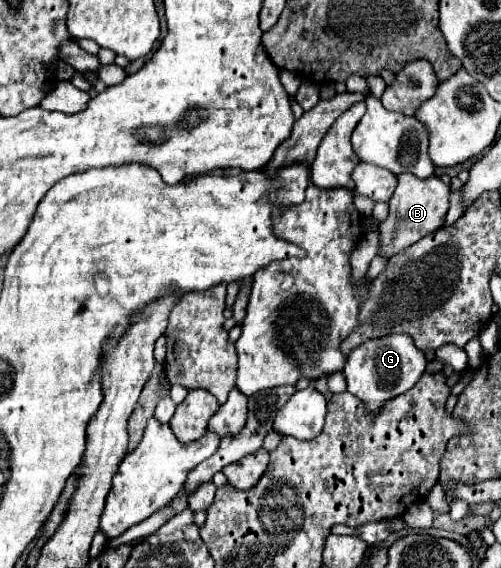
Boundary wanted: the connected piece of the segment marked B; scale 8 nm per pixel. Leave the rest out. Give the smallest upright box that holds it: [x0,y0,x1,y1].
[380,173,450,257]

